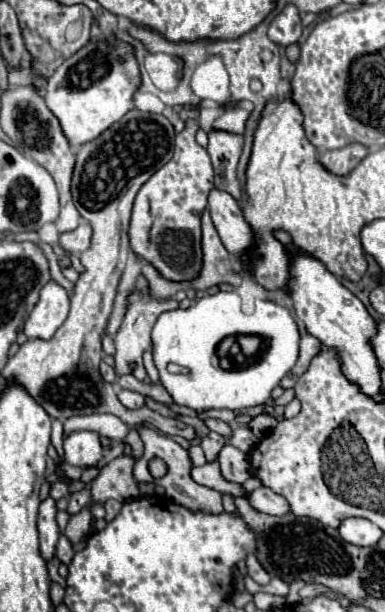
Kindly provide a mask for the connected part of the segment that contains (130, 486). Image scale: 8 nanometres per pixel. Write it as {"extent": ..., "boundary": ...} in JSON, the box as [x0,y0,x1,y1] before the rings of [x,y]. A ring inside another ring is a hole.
{"extent":[90,456,138,504],"boundary":[[[120,456],[106,464],[100,470],[100,476],[90,483],[91,501],[96,504],[104,504],[106,500],[114,498],[118,502],[126,502],[126,490],[128,500],[138,498],[138,482],[132,474],[134,460],[132,456]]]}

